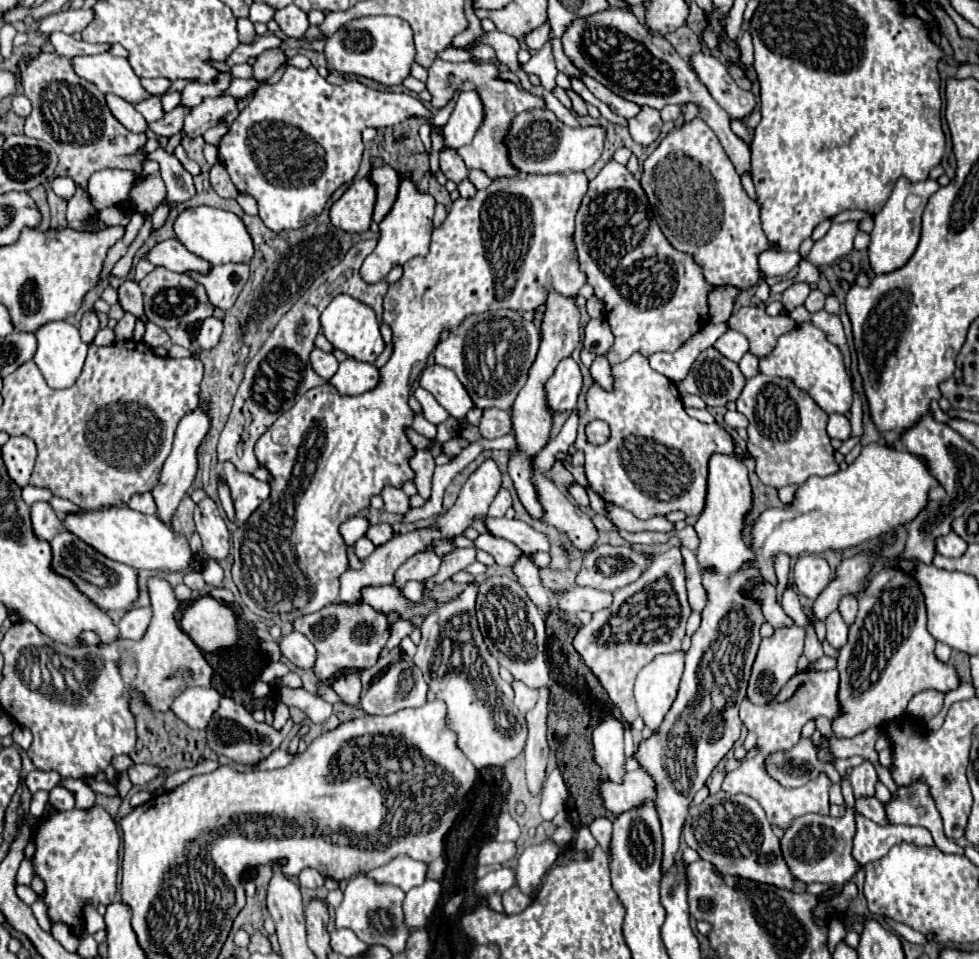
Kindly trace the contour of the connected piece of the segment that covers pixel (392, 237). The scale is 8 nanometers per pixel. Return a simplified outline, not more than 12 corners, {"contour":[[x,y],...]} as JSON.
{"contour":[[400,174],[380,240],[362,264],[378,282],[394,262],[426,256],[434,198]]}

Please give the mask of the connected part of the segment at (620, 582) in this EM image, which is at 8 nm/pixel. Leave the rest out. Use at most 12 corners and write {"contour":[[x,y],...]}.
{"contour":[[596,546],[576,584],[616,592],[650,560],[628,546]]}

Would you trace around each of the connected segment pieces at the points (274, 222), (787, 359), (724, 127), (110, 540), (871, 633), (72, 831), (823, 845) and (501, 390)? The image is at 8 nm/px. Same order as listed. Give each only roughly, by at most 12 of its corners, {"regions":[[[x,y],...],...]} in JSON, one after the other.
{"regions":[[[288,66],[220,140],[278,232],[352,182],[368,126],[432,118],[410,94]],[[814,324],[780,336],[760,372],[792,378],[828,414],[852,384],[840,350]],[[630,10],[574,20],[562,44],[614,94],[696,102],[736,172],[750,146],[692,68]],[[130,508],[74,512],[68,532],[150,572],[200,570],[186,538]],[[884,568],[838,650],[836,738],[958,688],[924,596]],[[98,804],[38,820],[50,922],[116,900],[120,836]],[[854,812],[804,814],[780,840],[804,884],[842,886],[852,860]],[[514,310],[472,314],[440,340],[478,408],[510,410],[540,330]]]}

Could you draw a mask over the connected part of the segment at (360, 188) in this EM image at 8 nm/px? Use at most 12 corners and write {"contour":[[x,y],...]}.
{"contour":[[368,178],[330,206],[330,222],[344,232],[366,232],[376,190]]}

